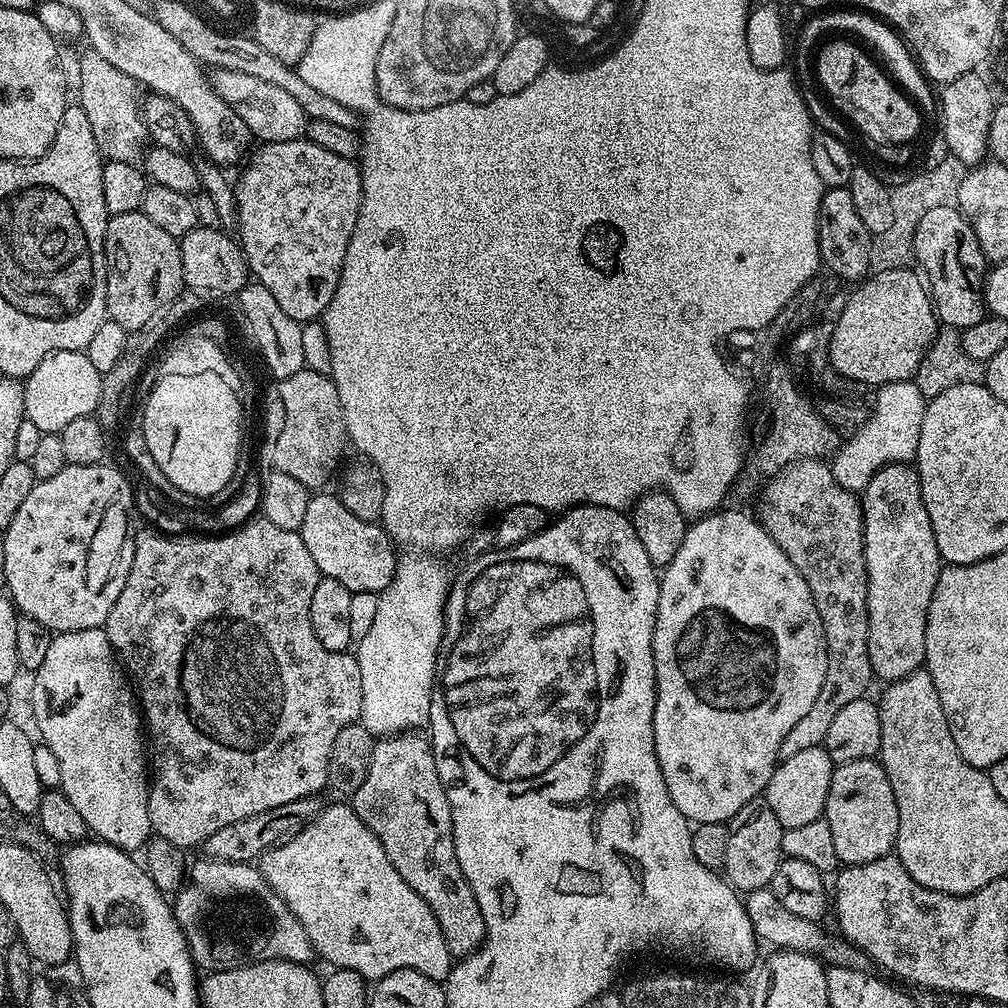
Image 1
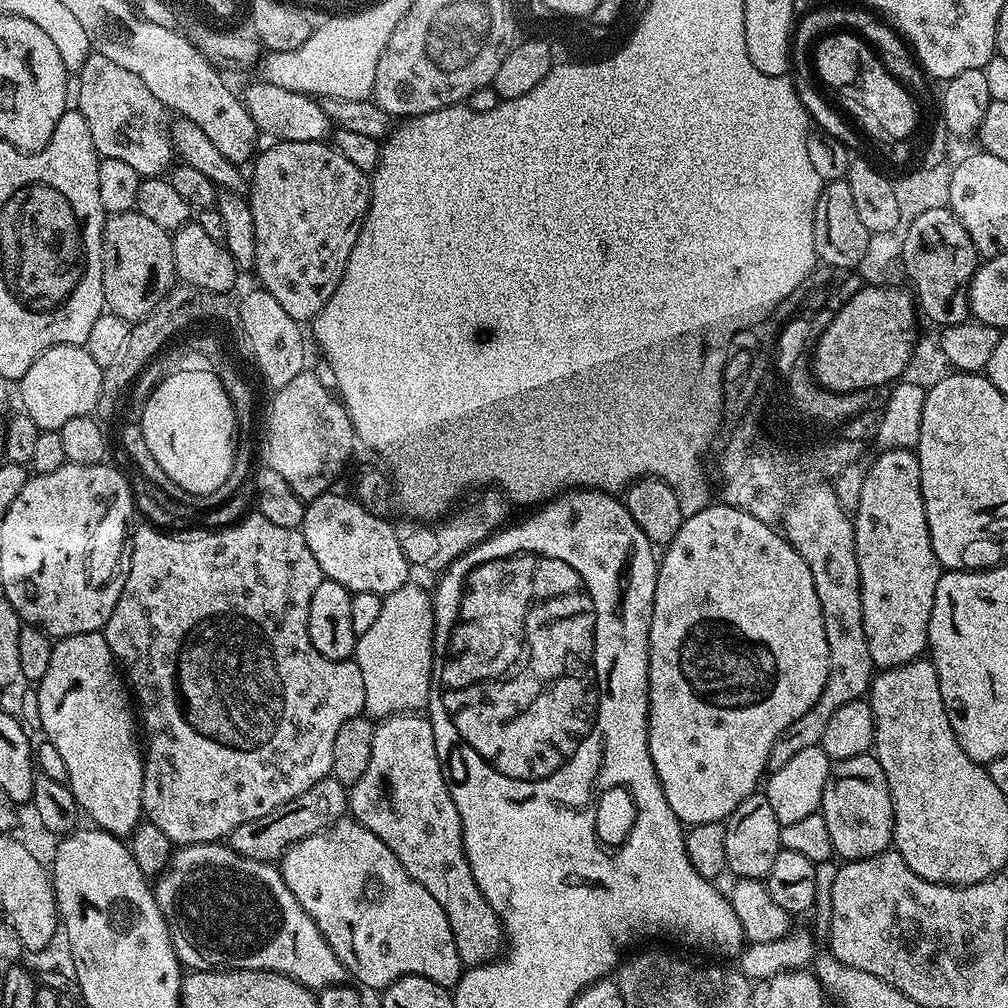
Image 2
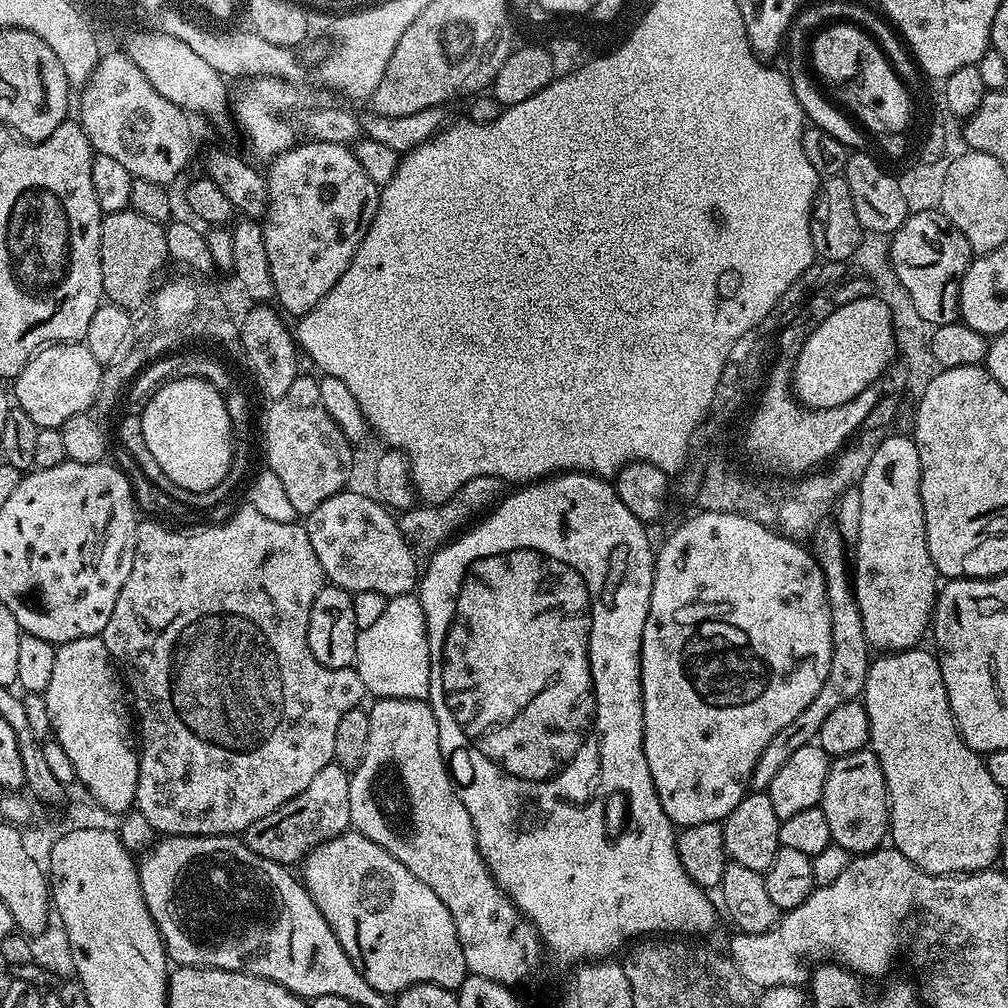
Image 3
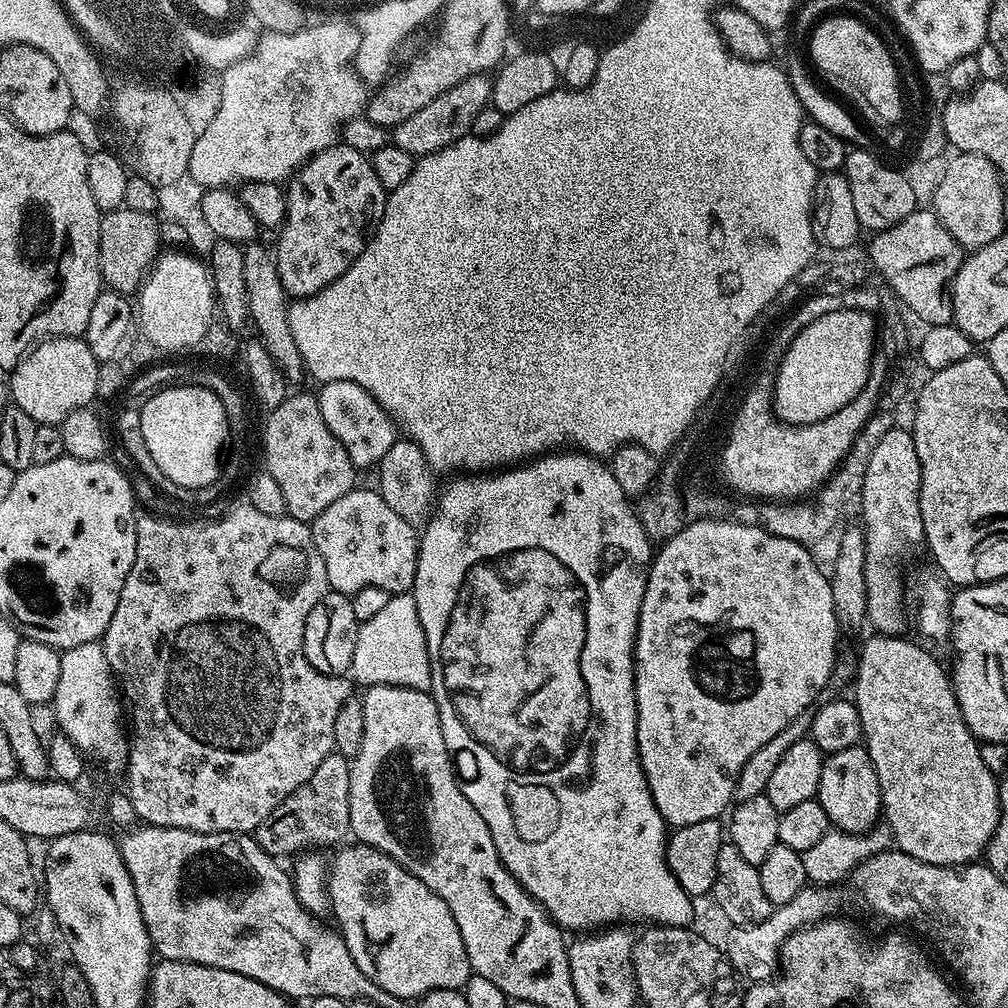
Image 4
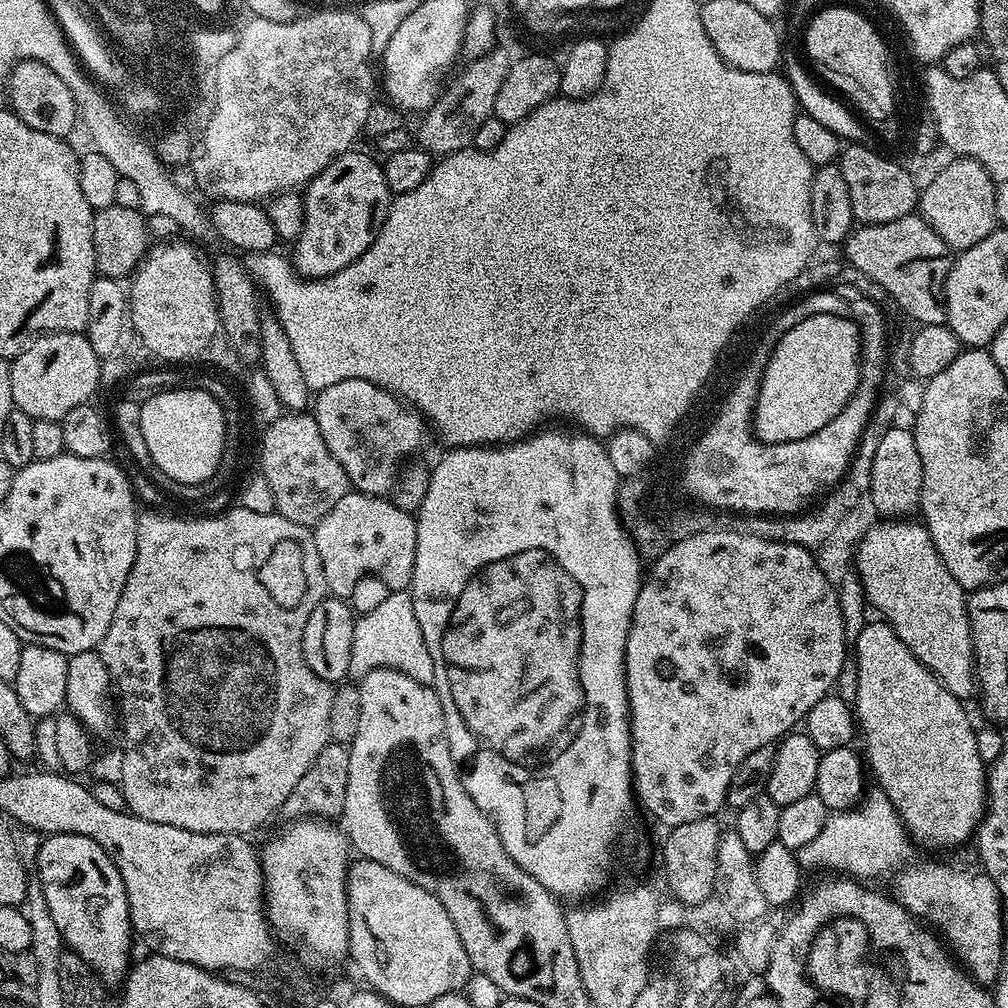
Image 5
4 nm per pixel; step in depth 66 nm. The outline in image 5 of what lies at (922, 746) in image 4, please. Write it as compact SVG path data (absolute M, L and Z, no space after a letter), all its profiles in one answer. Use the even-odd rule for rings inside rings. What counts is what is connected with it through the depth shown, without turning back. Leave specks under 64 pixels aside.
M883 619L865 623L862 634L854 642L858 670L858 694L854 715L858 732L864 736L863 755L867 767L876 775L879 791L886 794L900 816L908 835L924 848L952 848L973 839L988 802L988 773L982 758L978 758L976 728L968 717L965 705L934 673L898 638L898 634Z

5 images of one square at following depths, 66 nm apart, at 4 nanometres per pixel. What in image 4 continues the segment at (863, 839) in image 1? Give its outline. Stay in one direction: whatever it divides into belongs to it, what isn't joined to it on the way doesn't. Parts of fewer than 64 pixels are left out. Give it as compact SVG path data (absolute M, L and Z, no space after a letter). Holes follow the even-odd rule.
M855 744L850 750L838 750L825 755L822 778L814 797L826 810L826 818L833 829L842 832L871 832L882 816L878 774L870 762L868 749ZM877 819L877 820L876 820Z

